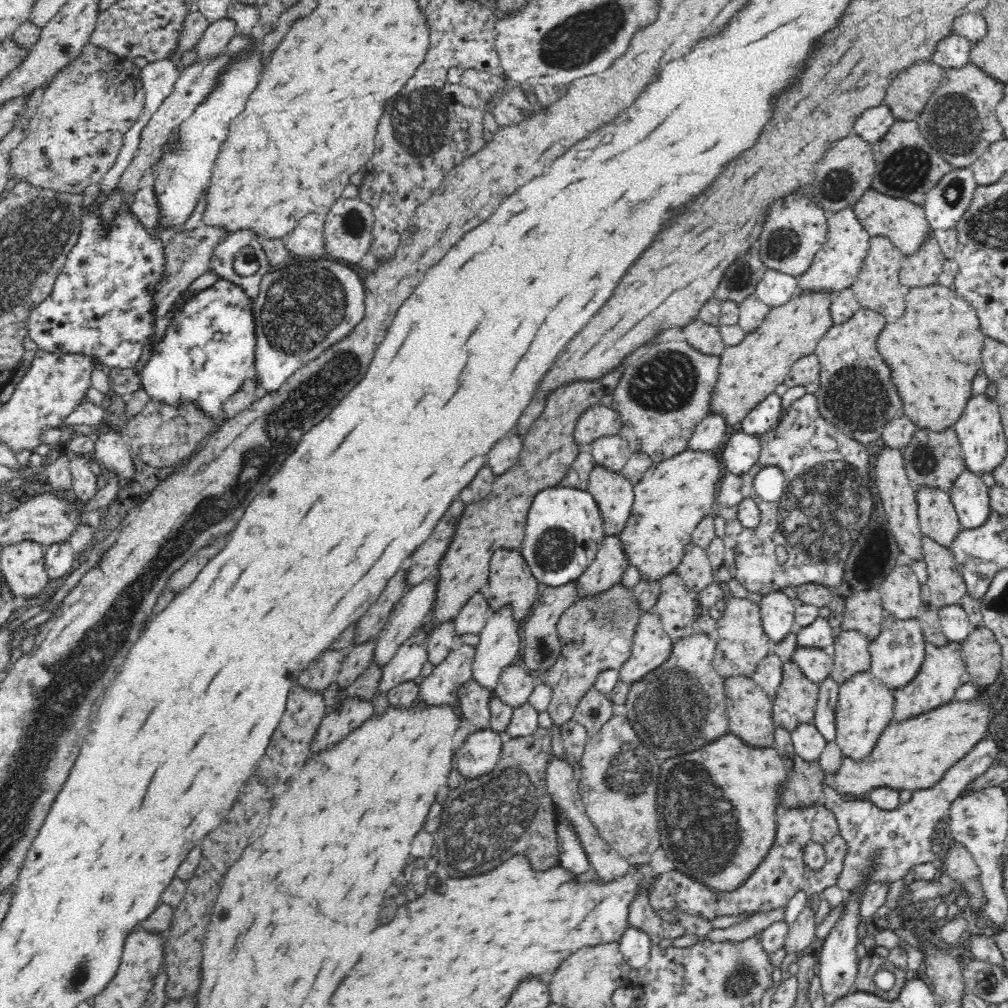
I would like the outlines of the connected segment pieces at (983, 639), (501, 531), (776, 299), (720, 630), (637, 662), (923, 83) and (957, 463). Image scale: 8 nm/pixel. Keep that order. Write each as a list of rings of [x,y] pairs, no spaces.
[[[974,627],[973,632],[961,642],[962,660],[972,681],[981,689],[996,682],[1005,668],[1001,646],[990,629]]]
[[[612,370],[606,376],[594,382],[570,382],[556,388],[548,398],[544,412],[538,415],[531,424],[528,434],[524,436],[518,465],[496,476],[492,489],[480,502],[468,504],[456,530],[464,536],[452,536],[450,548],[440,562],[438,570],[439,586],[436,601],[426,619],[422,630],[429,633],[442,622],[456,619],[462,607],[480,591],[486,589],[489,582],[490,562],[497,548],[520,549],[524,540],[527,516],[534,497],[545,488],[560,485],[568,468],[578,456],[578,443],[574,439],[574,428],[577,418],[588,408],[600,403],[610,394],[618,380],[622,378],[622,370]]]
[[[767,269],[758,282],[755,293],[762,302],[774,308],[786,304],[801,292],[797,277],[776,269]]]
[[[729,596],[725,600],[724,615],[716,624],[716,650],[714,652],[714,670],[723,677],[752,676],[758,664],[769,655],[771,640],[764,633],[761,622],[761,610],[758,604],[748,600]]]
[[[646,612],[632,640],[630,658],[619,668],[619,680],[634,684],[668,660],[674,640],[663,630],[661,619]]]
[[[931,60],[906,68],[886,92],[886,105],[896,120],[917,121],[944,74],[944,68]]]
[[[917,427],[910,444],[902,449],[903,459],[910,482],[916,487],[934,487],[949,491],[953,482],[966,471],[961,454],[961,444],[953,427],[942,431],[931,431]]]

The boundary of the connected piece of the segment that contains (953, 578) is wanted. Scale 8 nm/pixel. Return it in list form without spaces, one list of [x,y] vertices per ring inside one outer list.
[[[923,536],[922,550],[931,605],[940,608],[957,604],[967,594],[967,587],[952,552],[927,536]]]

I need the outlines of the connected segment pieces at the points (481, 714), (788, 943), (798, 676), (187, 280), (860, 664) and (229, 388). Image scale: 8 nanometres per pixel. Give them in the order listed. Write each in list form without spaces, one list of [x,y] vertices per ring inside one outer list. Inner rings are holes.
[[[472,678],[462,683],[456,690],[460,713],[471,726],[472,730],[490,729],[490,703],[492,692],[483,688]]]
[[[805,906],[796,920],[789,924],[788,936],[784,940],[786,952],[799,952],[810,947],[815,938],[816,916],[810,906]]]
[[[792,661],[784,662],[782,664],[781,686],[773,699],[773,722],[777,727],[782,727],[789,732],[799,724],[812,723],[818,698],[818,684],[811,681],[796,663]]]
[[[203,224],[193,230],[177,232],[170,238],[165,246],[164,276],[160,278],[160,282],[156,284],[154,294],[152,294],[154,295],[154,303],[156,303],[154,322],[173,306],[174,302],[180,298],[196,278],[208,272],[208,266],[210,266],[212,256],[214,256],[214,248],[228,235],[226,227]]]
[[[842,631],[834,640],[834,664],[830,677],[839,685],[850,680],[856,673],[870,668],[869,641],[857,631]]]
[[[218,279],[212,286],[193,295],[174,315],[166,336],[158,342],[150,360],[142,368],[140,382],[151,400],[176,407],[194,403],[208,417],[216,419],[222,405],[242,388],[245,380],[255,378],[256,325],[252,306],[253,300],[242,287],[224,279]]]

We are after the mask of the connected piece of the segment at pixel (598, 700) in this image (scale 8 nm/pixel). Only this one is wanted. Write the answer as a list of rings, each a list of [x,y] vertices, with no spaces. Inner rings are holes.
[[[593,687],[576,705],[573,719],[586,727],[588,734],[594,738],[602,725],[613,715],[612,704],[608,695]]]

